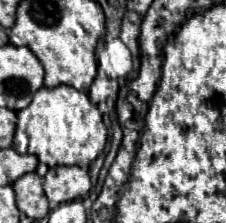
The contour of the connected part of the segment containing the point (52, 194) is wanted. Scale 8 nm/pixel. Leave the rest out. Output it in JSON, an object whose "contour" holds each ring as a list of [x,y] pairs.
{"contour":[[[54,166],[44,176],[44,192],[52,204],[70,202],[86,196],[90,190],[90,176],[80,166]]]}

